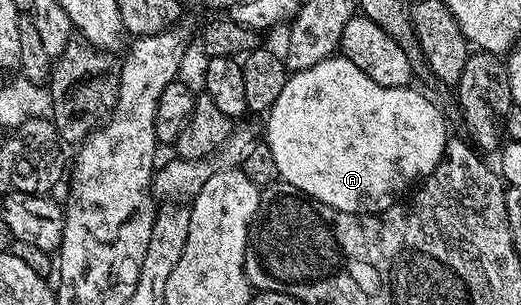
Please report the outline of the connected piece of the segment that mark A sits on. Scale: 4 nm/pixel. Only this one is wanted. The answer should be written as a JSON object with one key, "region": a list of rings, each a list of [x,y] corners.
{"region":[[[331,55],[325,61],[316,63],[315,66],[301,70],[299,73],[291,72],[284,83],[284,91],[280,91],[280,96],[276,98],[274,106],[269,109],[266,119],[264,143],[276,159],[276,171],[279,178],[287,181],[292,187],[296,187],[304,196],[345,213],[381,214],[395,204],[394,196],[397,193],[404,192],[417,177],[426,177],[434,168],[437,170],[444,161],[442,152],[446,149],[446,121],[442,118],[441,111],[424,94],[417,93],[414,87],[405,85],[386,87],[376,83],[376,79],[368,79],[368,75],[364,75],[364,71],[360,71],[360,67],[356,67],[356,63],[352,63],[341,55]]]}

